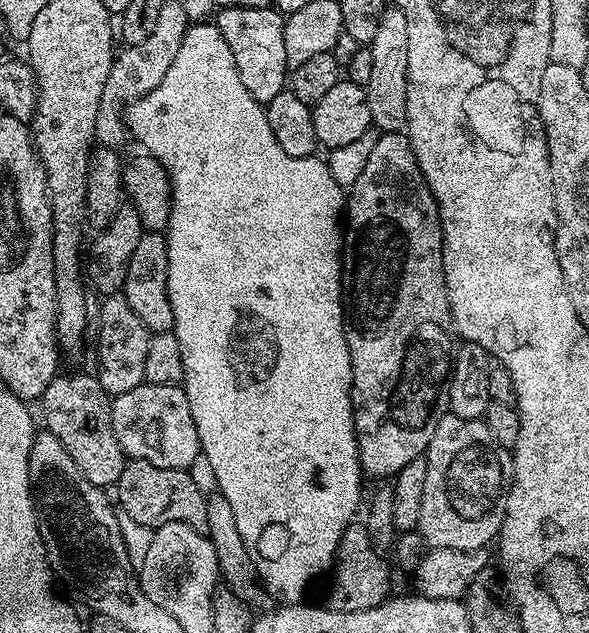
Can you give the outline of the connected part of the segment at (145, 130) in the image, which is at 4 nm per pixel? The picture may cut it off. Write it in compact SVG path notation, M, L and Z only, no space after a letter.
M195 23L188 28L181 51L177 51L177 59L173 59L173 67L165 71L165 79L161 79L153 91L127 106L125 120L130 136L136 137L143 144L142 148L159 160L171 180L171 214L165 230L169 251L167 294L173 332L177 343L181 343L181 384L189 399L189 411L193 411L193 427L197 427L202 460L207 460L219 484L216 485L218 492L229 499L229 507L233 507L237 531L241 531L241 539L245 539L245 547L249 547L253 555L253 563L268 595L279 603L302 602L307 585L334 566L343 533L356 520L355 512L358 509L360 512L364 500L365 474L359 462L355 412L351 406L351 356L343 334L341 214L345 209L344 190L337 179L333 179L326 160L318 156L294 157L281 151L277 139L273 139L266 108L245 91L241 75L237 75L237 63L233 63L233 51L229 51L225 35L221 35L214 23Z

